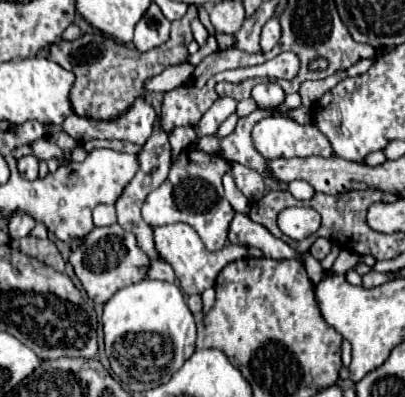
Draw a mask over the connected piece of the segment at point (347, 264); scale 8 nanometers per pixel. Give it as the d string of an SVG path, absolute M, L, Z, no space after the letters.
M341 251L339 257L335 259L333 267L331 267L329 271L325 271L323 277L329 277L329 275L333 275L333 273L347 273L347 271L353 269L357 263L359 263L359 255L349 253L349 251Z

